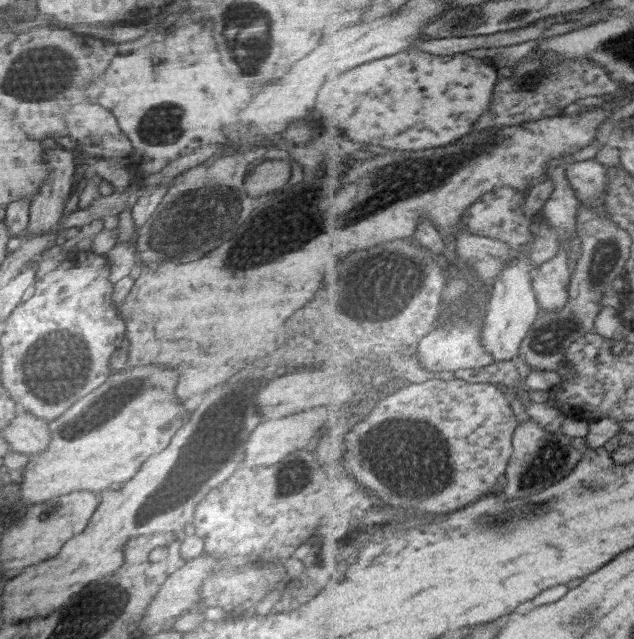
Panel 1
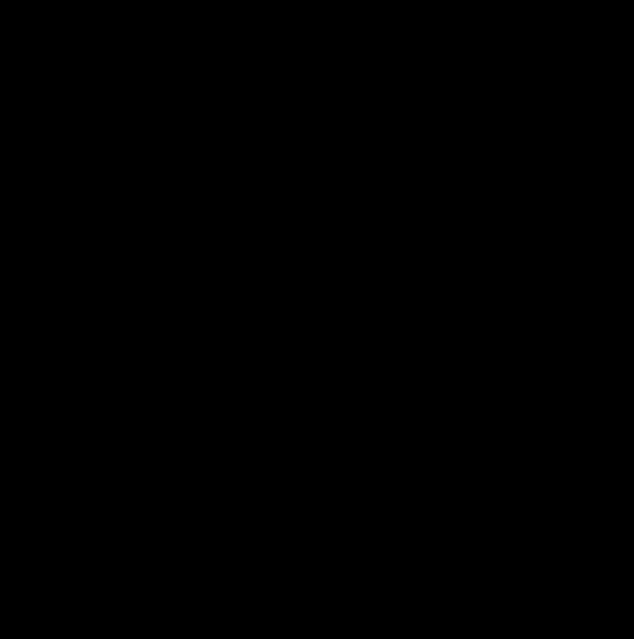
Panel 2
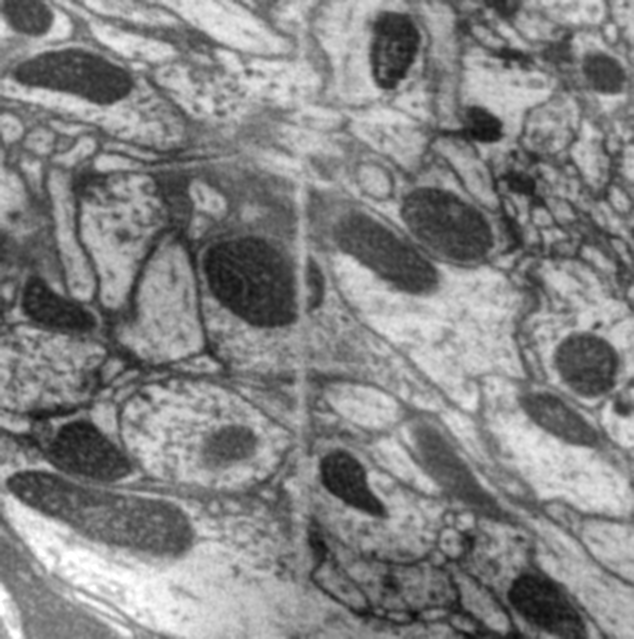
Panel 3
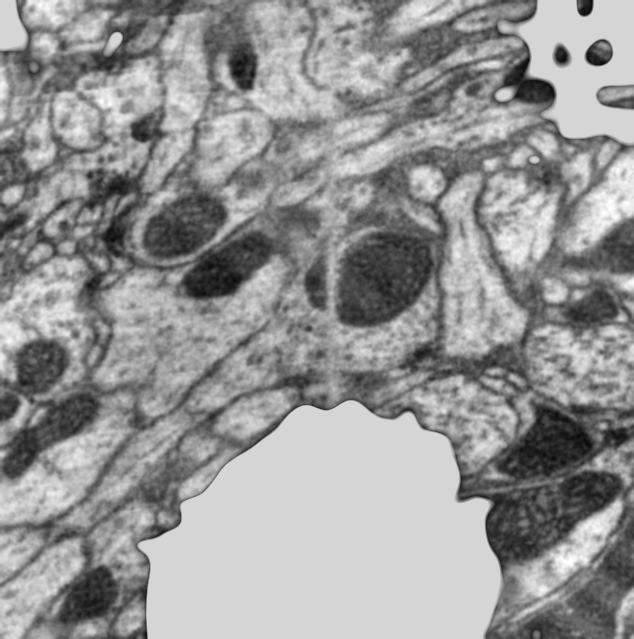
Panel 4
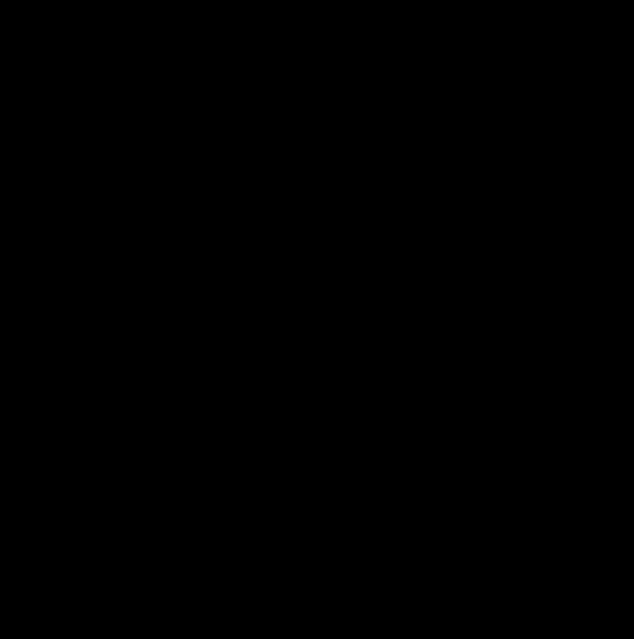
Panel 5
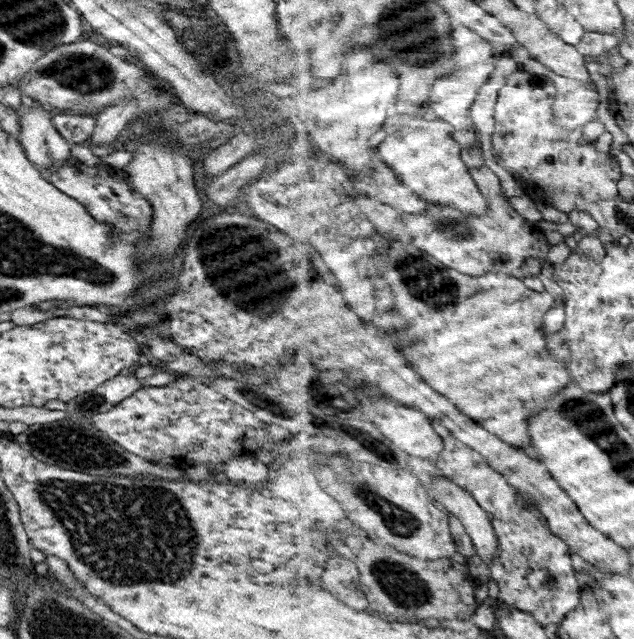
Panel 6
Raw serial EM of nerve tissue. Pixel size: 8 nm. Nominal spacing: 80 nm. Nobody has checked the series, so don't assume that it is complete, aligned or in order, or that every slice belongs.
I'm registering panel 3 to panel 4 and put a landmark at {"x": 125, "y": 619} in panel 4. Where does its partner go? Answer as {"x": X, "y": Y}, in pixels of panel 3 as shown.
{"x": 508, "y": 619}

